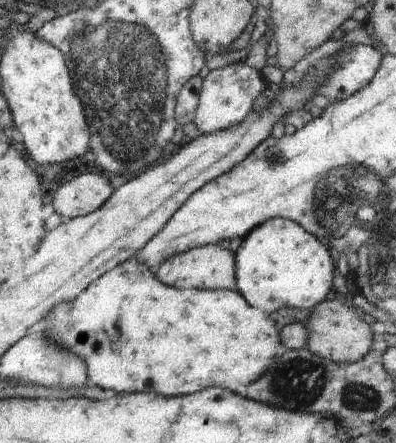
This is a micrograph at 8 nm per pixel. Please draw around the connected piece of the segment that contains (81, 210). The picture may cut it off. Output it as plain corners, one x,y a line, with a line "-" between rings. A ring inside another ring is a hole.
84,173
62,185
48,201
60,217
70,220
101,209
112,191
106,177
98,173

